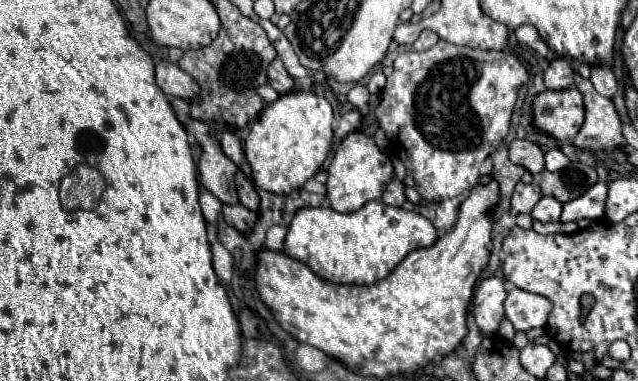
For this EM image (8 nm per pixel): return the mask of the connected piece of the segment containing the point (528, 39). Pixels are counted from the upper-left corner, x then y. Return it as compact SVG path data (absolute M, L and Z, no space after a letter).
M521 25L517 31L515 31L515 37L521 45L527 45L531 49L535 49L539 55L547 55L549 53L549 45L541 39L539 31L533 27L533 25Z

